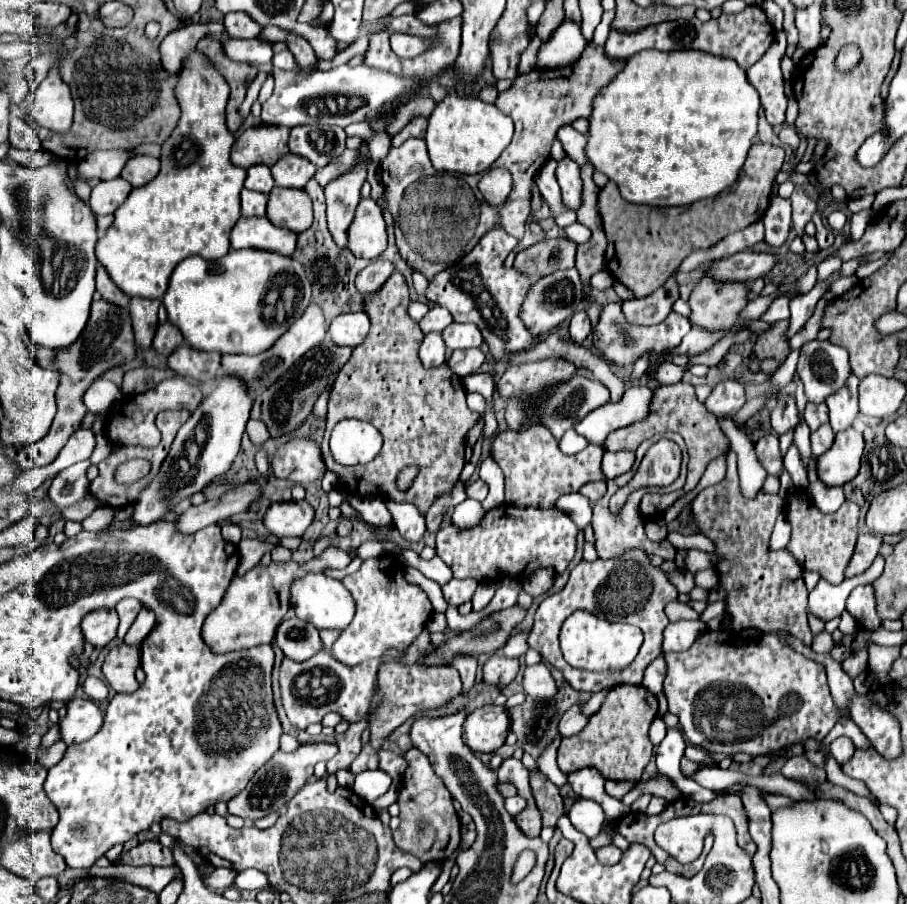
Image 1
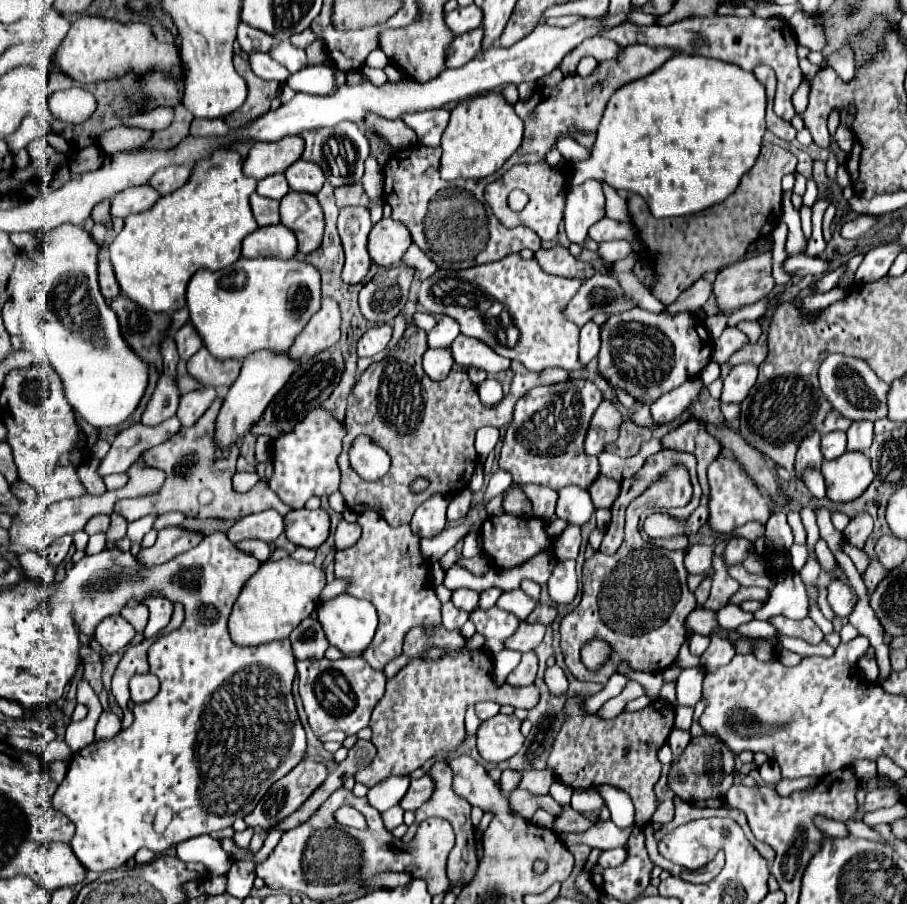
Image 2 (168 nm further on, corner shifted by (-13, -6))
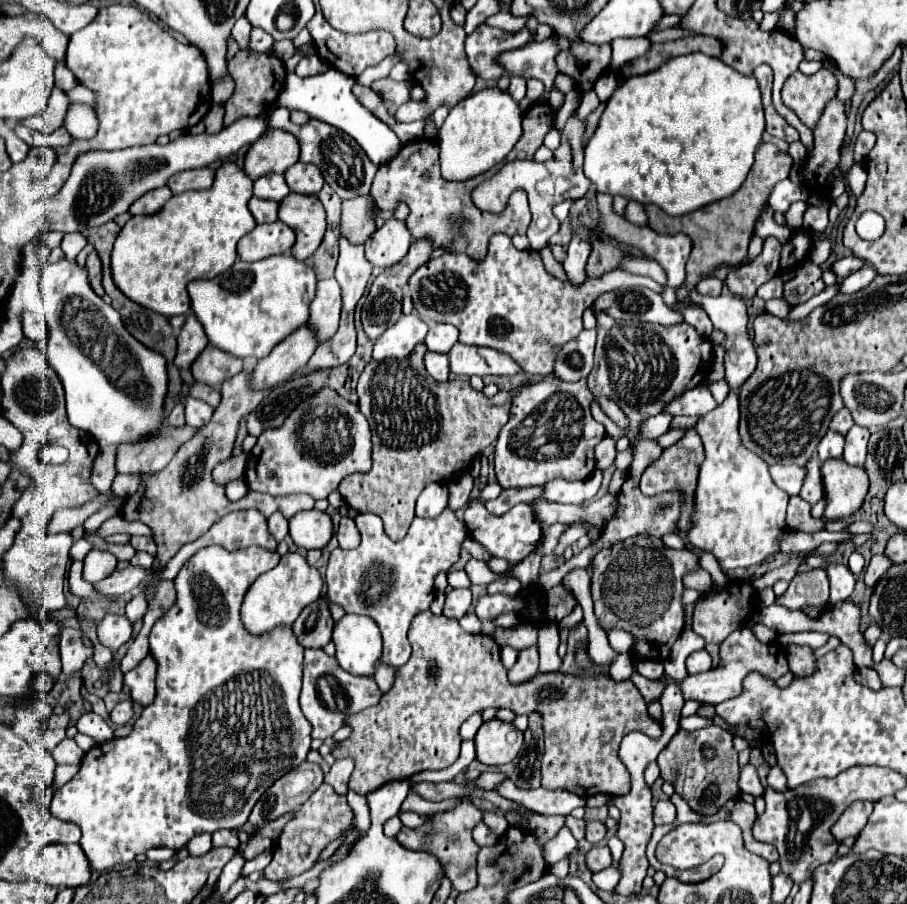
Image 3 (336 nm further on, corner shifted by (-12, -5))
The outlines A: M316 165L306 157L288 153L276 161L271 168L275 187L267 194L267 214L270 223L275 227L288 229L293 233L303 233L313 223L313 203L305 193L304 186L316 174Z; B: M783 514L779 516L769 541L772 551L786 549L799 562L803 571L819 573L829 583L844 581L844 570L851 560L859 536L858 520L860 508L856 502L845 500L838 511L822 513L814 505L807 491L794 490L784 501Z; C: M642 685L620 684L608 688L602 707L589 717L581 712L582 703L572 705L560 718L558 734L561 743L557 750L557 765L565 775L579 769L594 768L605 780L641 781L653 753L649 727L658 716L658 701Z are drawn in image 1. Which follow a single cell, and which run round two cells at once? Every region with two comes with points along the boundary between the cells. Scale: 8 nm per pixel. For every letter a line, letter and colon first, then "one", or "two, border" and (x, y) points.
A: two, border (275, 186), (289, 187), (303, 189)
B: two, border (784, 513), (784, 519), (790, 526), (790, 536), (785, 544), (785, 548)
C: two, border (589, 717), (578, 732), (561, 738)

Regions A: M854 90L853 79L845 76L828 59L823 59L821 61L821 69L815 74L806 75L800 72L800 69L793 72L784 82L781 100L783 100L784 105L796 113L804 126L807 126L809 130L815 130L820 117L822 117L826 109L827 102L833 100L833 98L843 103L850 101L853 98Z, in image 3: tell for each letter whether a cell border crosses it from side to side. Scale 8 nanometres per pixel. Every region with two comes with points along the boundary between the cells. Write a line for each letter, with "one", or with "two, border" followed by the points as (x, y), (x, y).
A: two, border (821, 67), (827, 68), (836, 79), (837, 90), (834, 95), (835, 97)

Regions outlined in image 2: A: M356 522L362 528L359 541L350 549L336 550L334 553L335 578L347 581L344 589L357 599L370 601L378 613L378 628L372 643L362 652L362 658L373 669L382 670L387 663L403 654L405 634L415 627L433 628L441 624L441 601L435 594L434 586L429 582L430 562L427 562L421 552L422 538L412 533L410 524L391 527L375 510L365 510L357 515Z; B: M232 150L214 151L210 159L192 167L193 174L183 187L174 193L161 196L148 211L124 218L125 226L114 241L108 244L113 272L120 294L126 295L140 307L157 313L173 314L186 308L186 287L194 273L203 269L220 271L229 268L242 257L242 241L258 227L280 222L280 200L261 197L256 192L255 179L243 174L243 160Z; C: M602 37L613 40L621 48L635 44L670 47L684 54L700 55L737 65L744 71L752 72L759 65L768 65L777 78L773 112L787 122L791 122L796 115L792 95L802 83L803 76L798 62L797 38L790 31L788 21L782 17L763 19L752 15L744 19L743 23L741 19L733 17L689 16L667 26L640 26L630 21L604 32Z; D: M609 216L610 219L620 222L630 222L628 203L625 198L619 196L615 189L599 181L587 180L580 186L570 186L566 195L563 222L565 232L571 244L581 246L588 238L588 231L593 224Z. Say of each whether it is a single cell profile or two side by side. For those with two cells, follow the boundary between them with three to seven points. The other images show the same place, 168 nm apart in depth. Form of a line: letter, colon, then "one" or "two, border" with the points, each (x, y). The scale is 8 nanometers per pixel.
A: one
B: two, border (255, 192), (249, 196), (249, 205), (254, 221), (258, 226)
C: one
D: two, border (602, 184), (601, 188), (605, 198), (606, 215)

